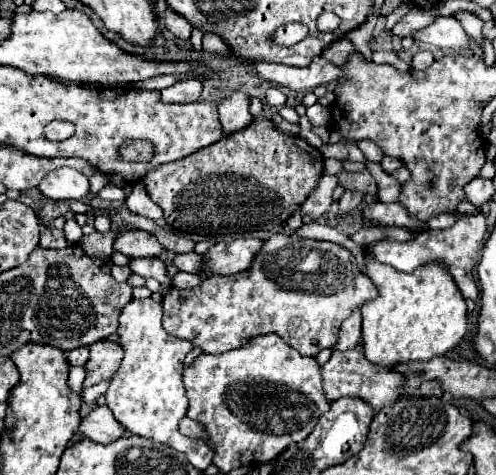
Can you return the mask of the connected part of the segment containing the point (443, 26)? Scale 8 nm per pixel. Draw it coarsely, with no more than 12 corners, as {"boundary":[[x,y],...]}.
{"boundary":[[438,17],[414,39],[454,51],[468,49],[466,31],[454,17]]}

